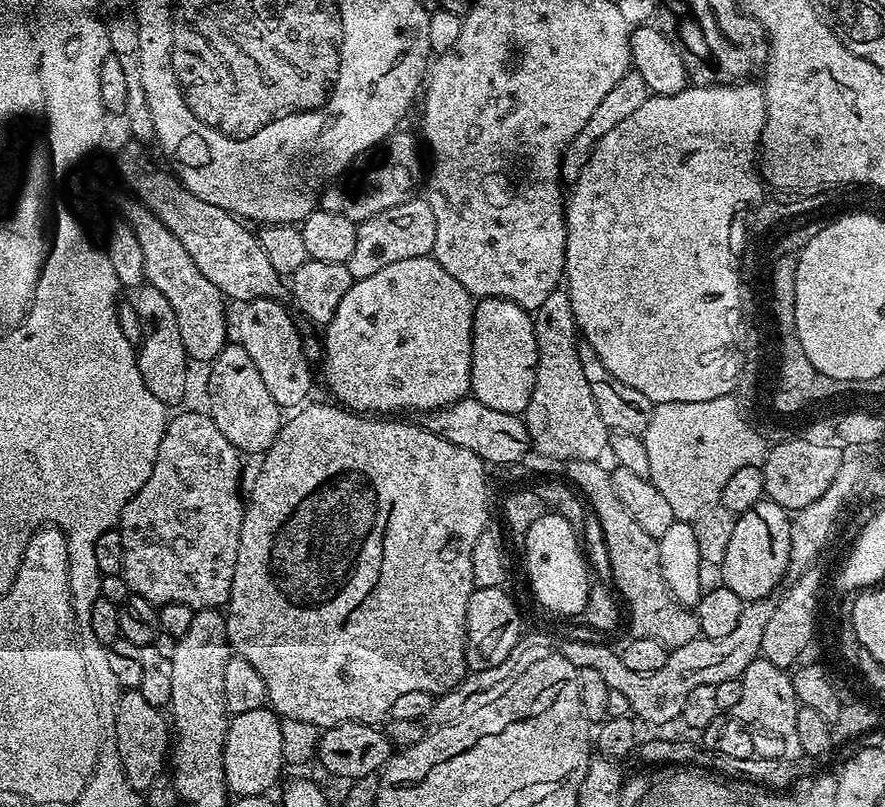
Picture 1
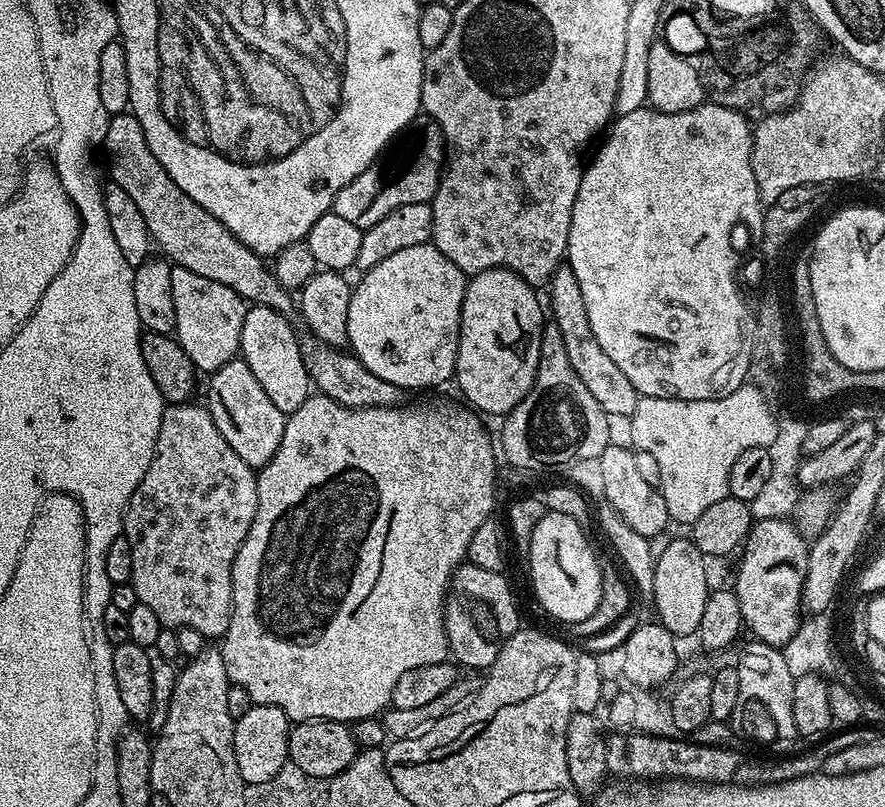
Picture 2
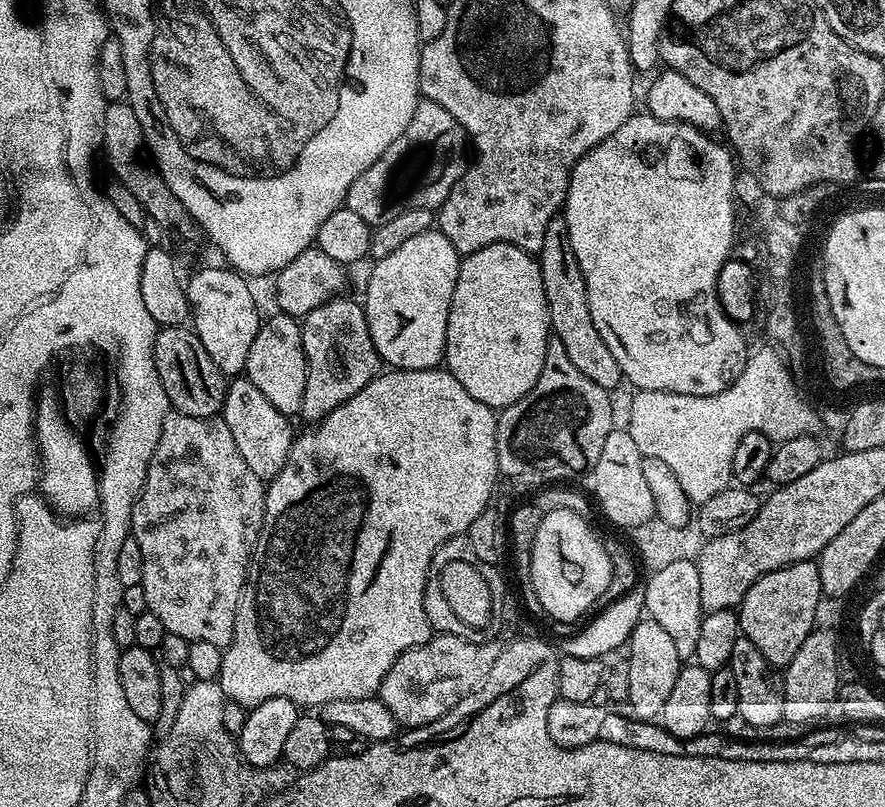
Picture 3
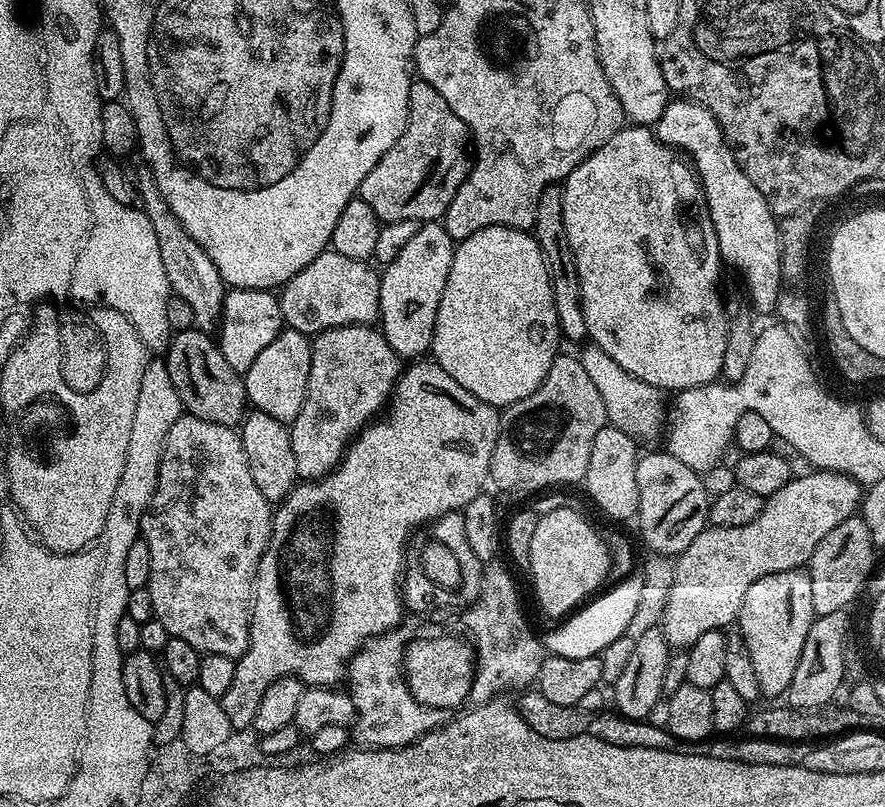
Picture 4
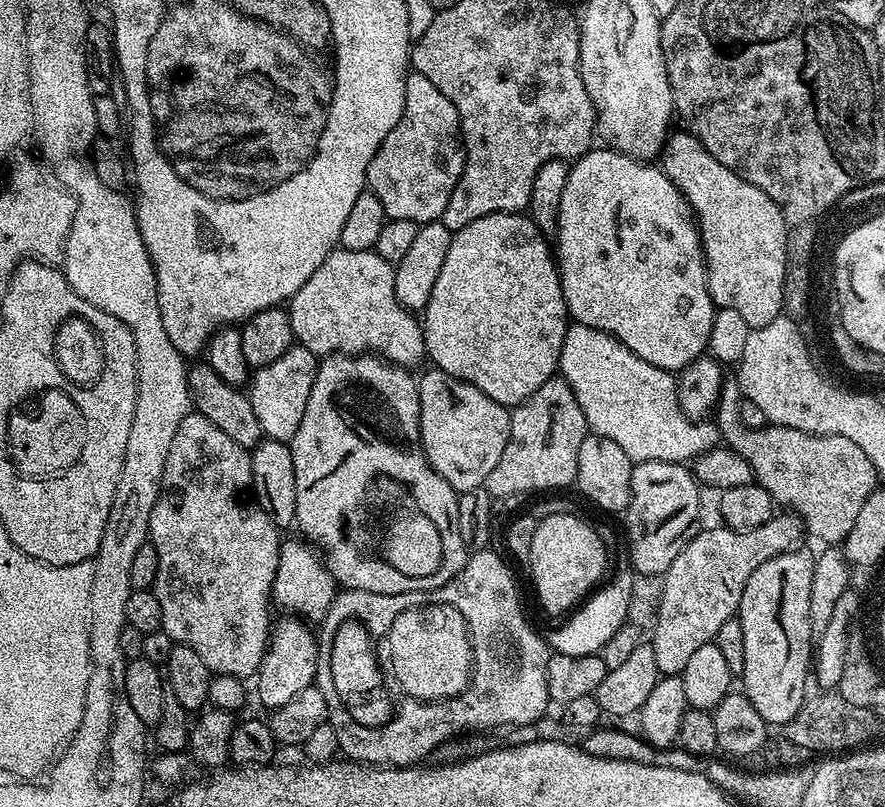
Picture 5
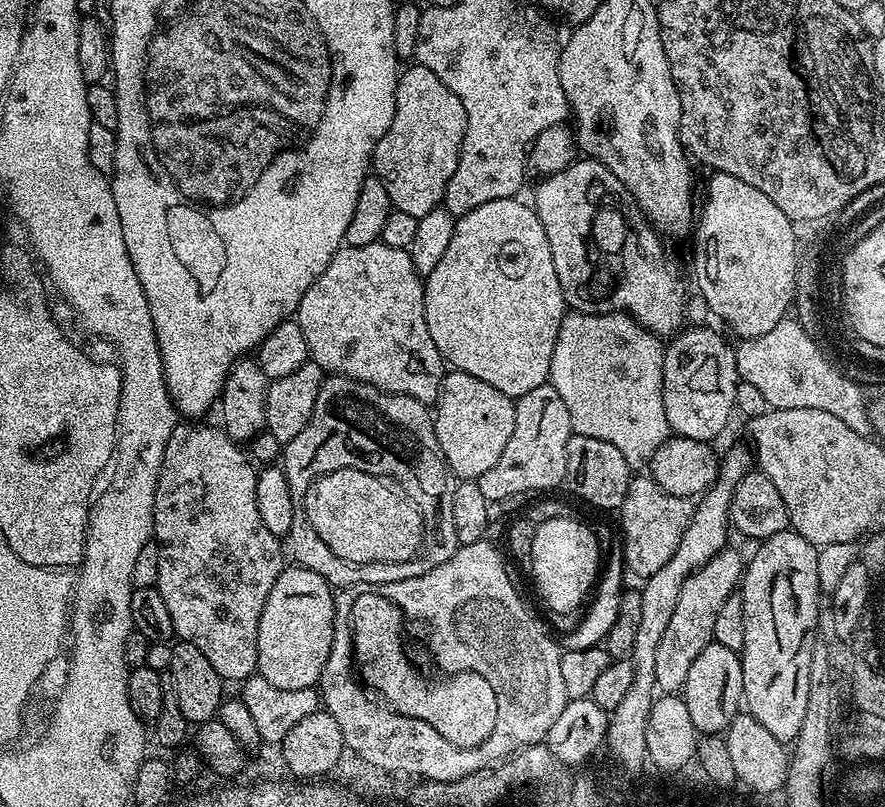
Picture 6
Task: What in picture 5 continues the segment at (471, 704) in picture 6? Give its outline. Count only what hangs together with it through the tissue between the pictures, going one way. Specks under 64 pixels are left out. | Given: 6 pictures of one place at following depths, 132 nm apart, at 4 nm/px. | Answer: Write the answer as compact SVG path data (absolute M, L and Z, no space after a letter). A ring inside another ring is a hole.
M358 620L344 622L335 633L331 646L330 666L334 688L352 720L367 728L379 728L385 727L391 721L394 712L390 698L380 682L380 668L370 641L372 635L363 623Z

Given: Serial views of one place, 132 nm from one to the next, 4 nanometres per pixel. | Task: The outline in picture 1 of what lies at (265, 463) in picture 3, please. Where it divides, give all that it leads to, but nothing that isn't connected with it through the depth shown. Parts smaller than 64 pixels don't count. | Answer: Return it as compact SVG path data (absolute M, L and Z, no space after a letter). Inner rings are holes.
M229 342L211 363L210 408L207 413L211 416L214 426L218 426L222 434L226 434L228 441L241 454L267 452L268 447L276 441L276 435L280 433L282 409L266 391L250 354L246 354L239 342Z

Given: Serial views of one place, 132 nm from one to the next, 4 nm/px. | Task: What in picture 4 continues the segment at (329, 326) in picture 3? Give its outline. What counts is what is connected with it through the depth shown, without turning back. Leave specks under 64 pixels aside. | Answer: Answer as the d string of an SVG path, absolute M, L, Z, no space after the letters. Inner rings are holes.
M347 324L317 332L311 337L311 342L310 382L306 382L302 410L298 410L298 418L294 418L290 426L294 462L298 462L296 475L304 482L319 480L340 463L356 433L377 419L391 401L392 389L396 387L396 380L402 371L402 358L393 350L390 342L386 342L383 332L367 324Z

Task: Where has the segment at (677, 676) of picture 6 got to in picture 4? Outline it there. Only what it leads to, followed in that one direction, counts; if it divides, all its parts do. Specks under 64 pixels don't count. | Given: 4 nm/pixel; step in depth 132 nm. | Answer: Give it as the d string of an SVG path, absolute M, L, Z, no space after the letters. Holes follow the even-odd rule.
M808 470L805 476L800 476L800 474L793 475L792 480L786 482L786 486L782 486L782 490L778 490L778 494L767 497L764 501L762 514L758 514L758 518L754 518L754 522L750 522L746 526L705 527L704 531L698 534L698 538L694 538L694 542L690 542L690 546L686 546L686 550L681 552L675 561L676 573L672 578L672 585L668 588L666 599L662 605L662 631L665 638L668 639L669 645L676 650L687 650L691 648L694 642L698 642L698 638L702 638L702 634L719 632L735 625L740 619L740 611L742 610L742 602L746 598L746 590L750 590L750 586L754 586L754 582L758 582L758 578L766 578L766 574L778 574L795 568L803 569L808 561L812 559L814 550L818 550L818 542L822 542L822 538L826 538L826 534L830 534L830 530L834 530L834 526L838 526L838 522L846 522L846 518L857 515L861 504L862 485L854 477L846 475L845 472Z

